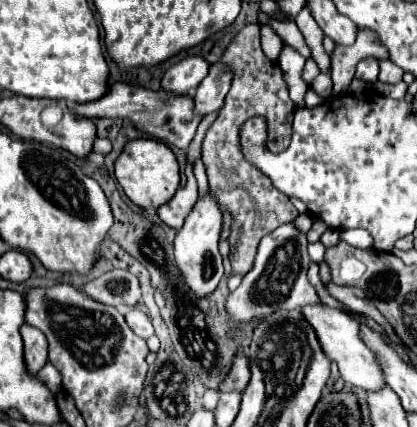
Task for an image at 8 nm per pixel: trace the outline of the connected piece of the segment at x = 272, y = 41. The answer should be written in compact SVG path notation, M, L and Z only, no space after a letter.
M262 24L260 27L261 47L264 51L264 55L270 59L270 61L278 61L280 57L280 51L282 51L282 39L280 35L270 27L270 25Z

